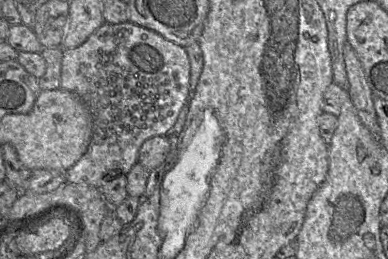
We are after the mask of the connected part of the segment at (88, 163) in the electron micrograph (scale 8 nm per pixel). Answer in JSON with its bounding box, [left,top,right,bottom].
[60,21,190,189]

